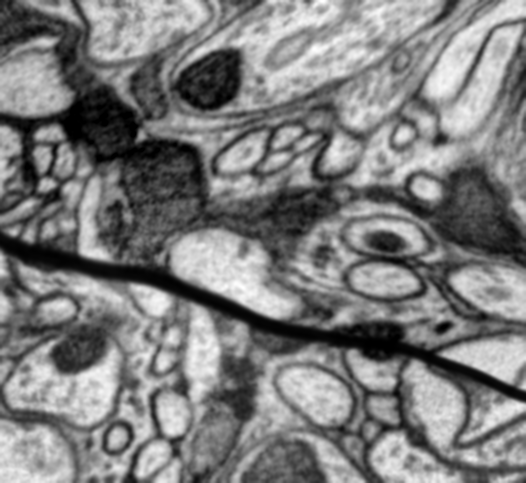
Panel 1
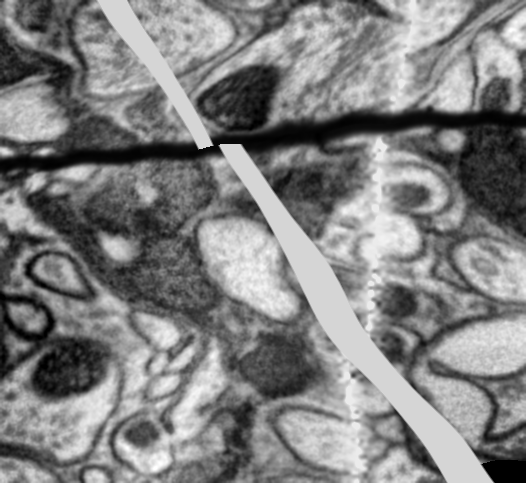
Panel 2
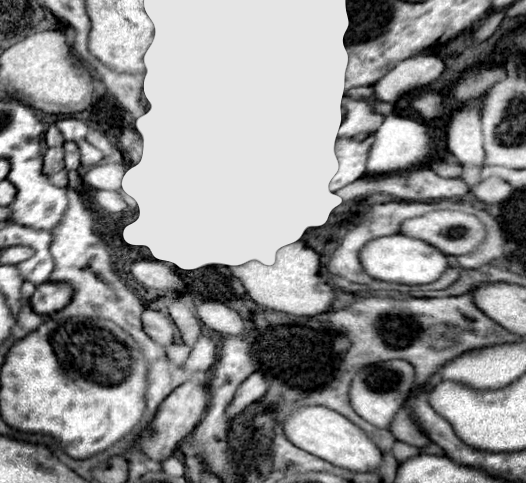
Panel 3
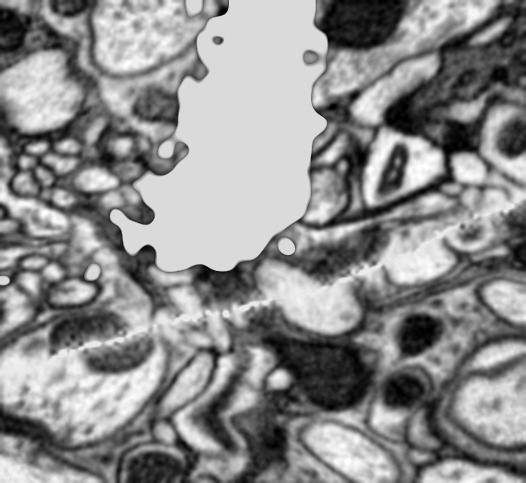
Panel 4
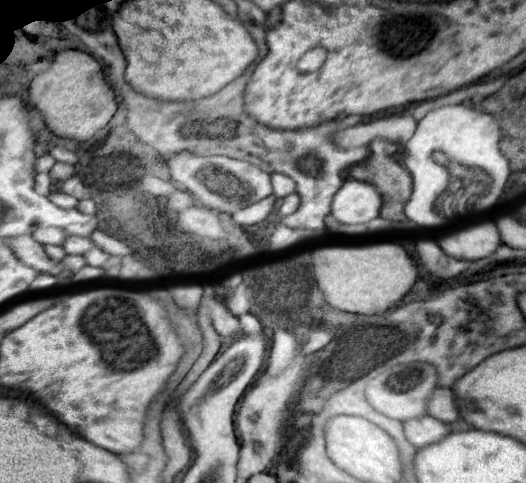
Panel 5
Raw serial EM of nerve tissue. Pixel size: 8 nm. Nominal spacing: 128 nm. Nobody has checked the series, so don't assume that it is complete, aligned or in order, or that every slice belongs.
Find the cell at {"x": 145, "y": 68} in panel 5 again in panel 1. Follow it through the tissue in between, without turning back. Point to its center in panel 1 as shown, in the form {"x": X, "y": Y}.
{"x": 135, "y": 7}

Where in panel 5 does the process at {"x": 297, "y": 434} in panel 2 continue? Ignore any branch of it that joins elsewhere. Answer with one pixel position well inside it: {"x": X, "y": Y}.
{"x": 358, "y": 446}

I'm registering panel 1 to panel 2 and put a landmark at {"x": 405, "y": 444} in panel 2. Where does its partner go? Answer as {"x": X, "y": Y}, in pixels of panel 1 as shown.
{"x": 407, "y": 425}

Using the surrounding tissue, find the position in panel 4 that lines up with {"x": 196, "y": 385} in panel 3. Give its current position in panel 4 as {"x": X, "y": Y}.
{"x": 202, "y": 369}

